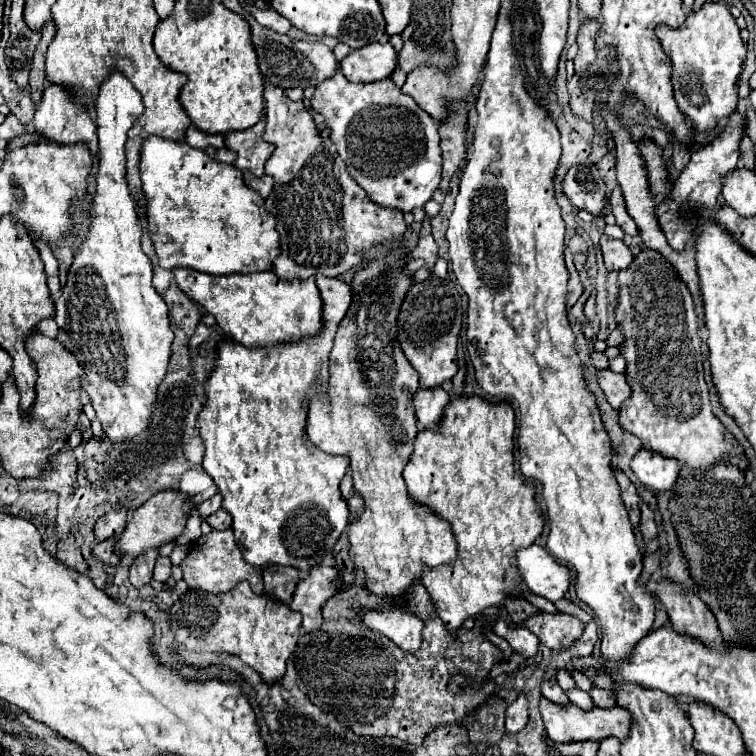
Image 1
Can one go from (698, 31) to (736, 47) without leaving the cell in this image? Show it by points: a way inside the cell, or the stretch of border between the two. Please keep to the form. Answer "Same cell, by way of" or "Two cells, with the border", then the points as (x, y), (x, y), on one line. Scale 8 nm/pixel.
Same cell, by way of (719, 33)

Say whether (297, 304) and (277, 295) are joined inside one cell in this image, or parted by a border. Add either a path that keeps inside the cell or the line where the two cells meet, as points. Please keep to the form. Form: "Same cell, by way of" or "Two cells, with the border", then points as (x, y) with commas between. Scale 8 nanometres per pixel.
Same cell, by way of (292, 296)

